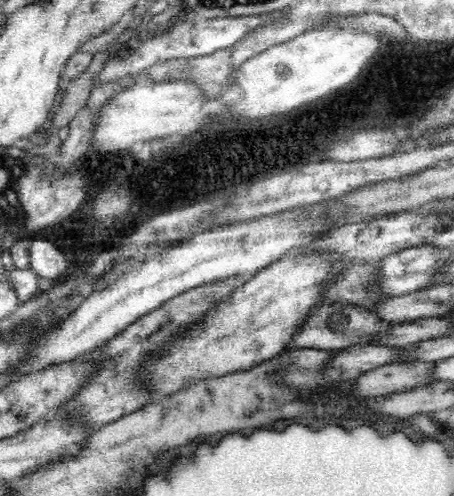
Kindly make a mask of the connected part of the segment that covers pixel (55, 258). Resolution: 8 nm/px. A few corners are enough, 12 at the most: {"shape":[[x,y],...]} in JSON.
{"shape":[[42,239],[30,243],[30,270],[55,280],[69,264],[57,245]]}

